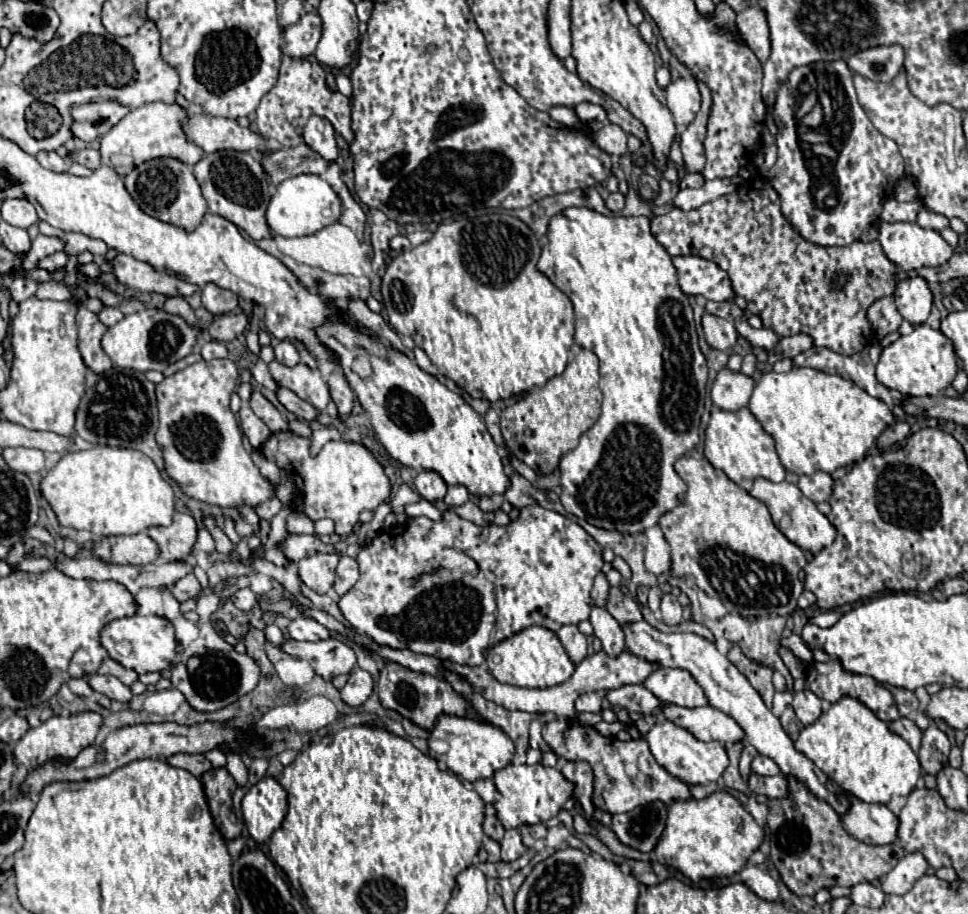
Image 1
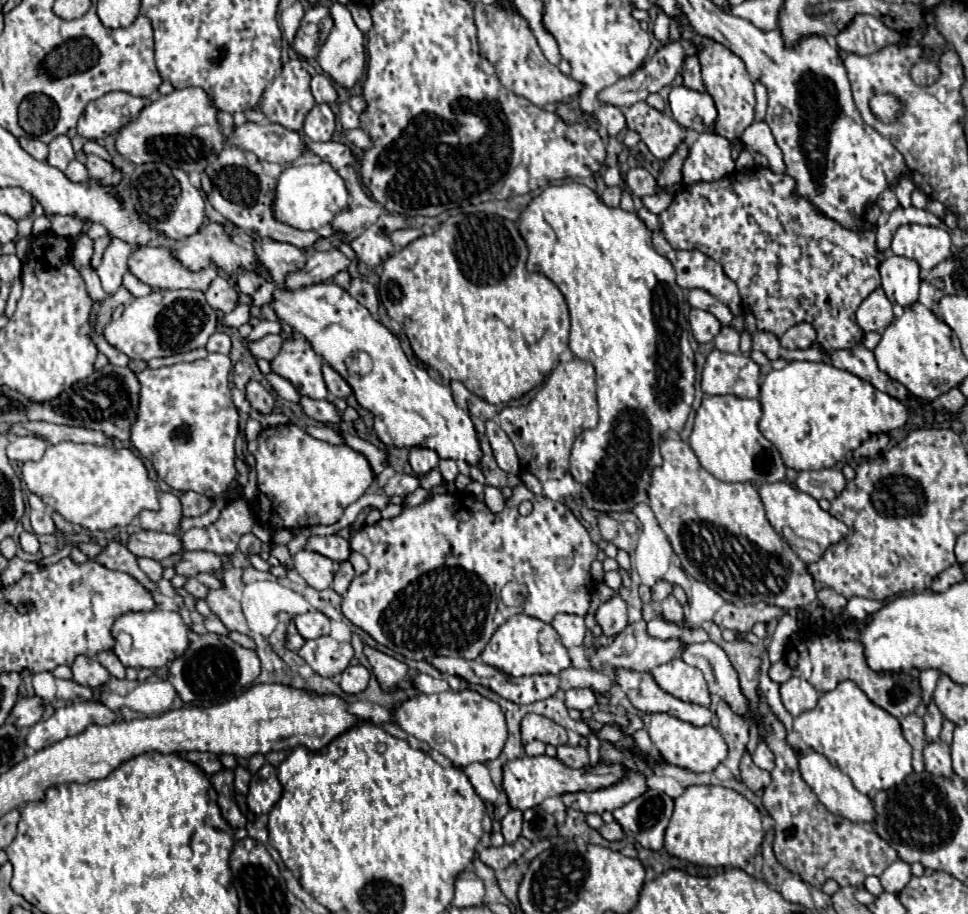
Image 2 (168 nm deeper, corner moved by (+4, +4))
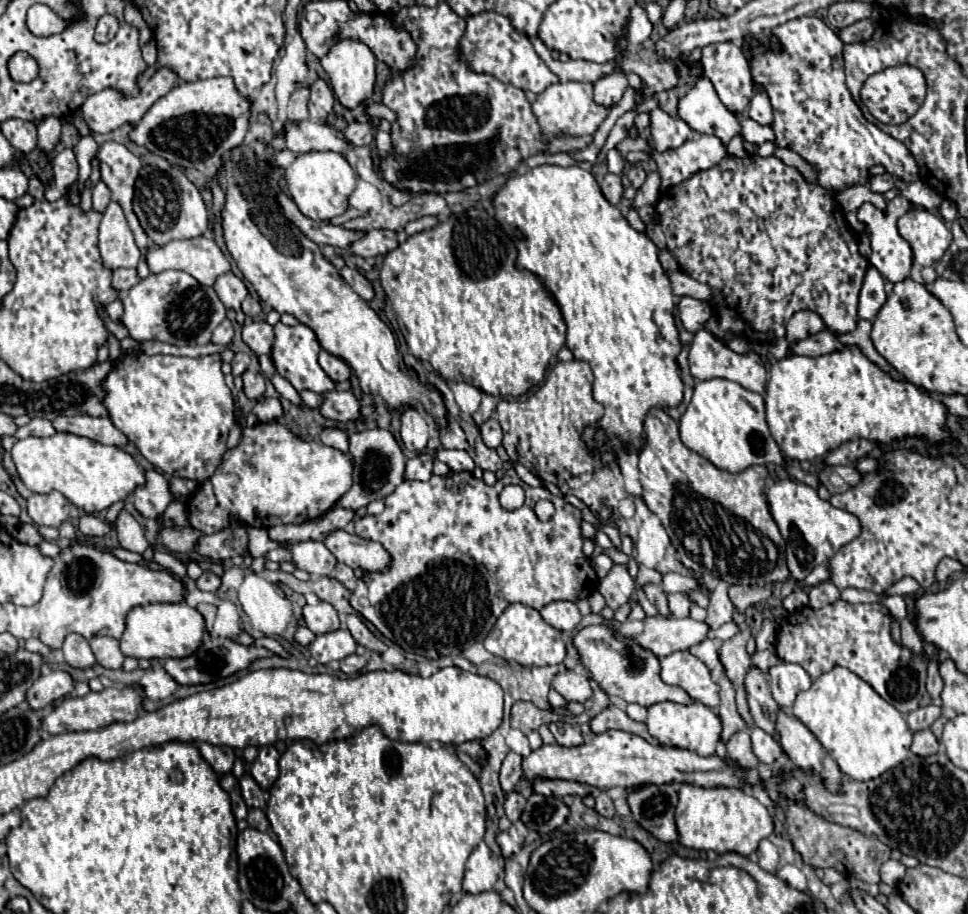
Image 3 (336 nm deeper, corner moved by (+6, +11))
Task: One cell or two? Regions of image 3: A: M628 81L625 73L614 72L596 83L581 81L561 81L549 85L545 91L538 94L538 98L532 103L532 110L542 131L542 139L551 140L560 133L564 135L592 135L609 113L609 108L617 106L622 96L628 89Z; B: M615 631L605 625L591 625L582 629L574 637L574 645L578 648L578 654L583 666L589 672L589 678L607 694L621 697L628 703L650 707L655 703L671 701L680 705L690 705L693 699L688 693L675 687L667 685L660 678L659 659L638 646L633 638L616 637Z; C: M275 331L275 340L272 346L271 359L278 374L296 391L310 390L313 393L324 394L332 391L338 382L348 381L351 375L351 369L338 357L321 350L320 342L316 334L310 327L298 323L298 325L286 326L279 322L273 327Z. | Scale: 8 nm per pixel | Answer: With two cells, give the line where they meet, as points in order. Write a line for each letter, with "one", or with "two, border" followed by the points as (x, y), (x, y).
A: two, border (593, 84), (593, 100), (599, 105), (608, 108)
B: one
C: two, border (320, 349), (318, 364), (335, 383)

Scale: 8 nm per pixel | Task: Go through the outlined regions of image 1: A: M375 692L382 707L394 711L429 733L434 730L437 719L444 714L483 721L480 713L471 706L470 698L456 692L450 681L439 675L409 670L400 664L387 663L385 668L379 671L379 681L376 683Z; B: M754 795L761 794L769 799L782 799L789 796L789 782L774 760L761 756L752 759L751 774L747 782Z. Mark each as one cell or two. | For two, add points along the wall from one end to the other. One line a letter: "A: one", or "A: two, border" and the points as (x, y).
A: one
B: two, border (751, 773), (760, 775), (780, 773)

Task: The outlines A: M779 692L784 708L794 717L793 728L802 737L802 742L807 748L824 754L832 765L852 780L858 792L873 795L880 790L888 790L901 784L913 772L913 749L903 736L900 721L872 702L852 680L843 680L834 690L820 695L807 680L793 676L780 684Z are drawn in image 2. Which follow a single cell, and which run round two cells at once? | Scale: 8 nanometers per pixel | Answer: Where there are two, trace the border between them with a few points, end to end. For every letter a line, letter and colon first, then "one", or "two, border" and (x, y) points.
A: two, border (820, 695), (814, 707), (801, 711), (794, 717)

